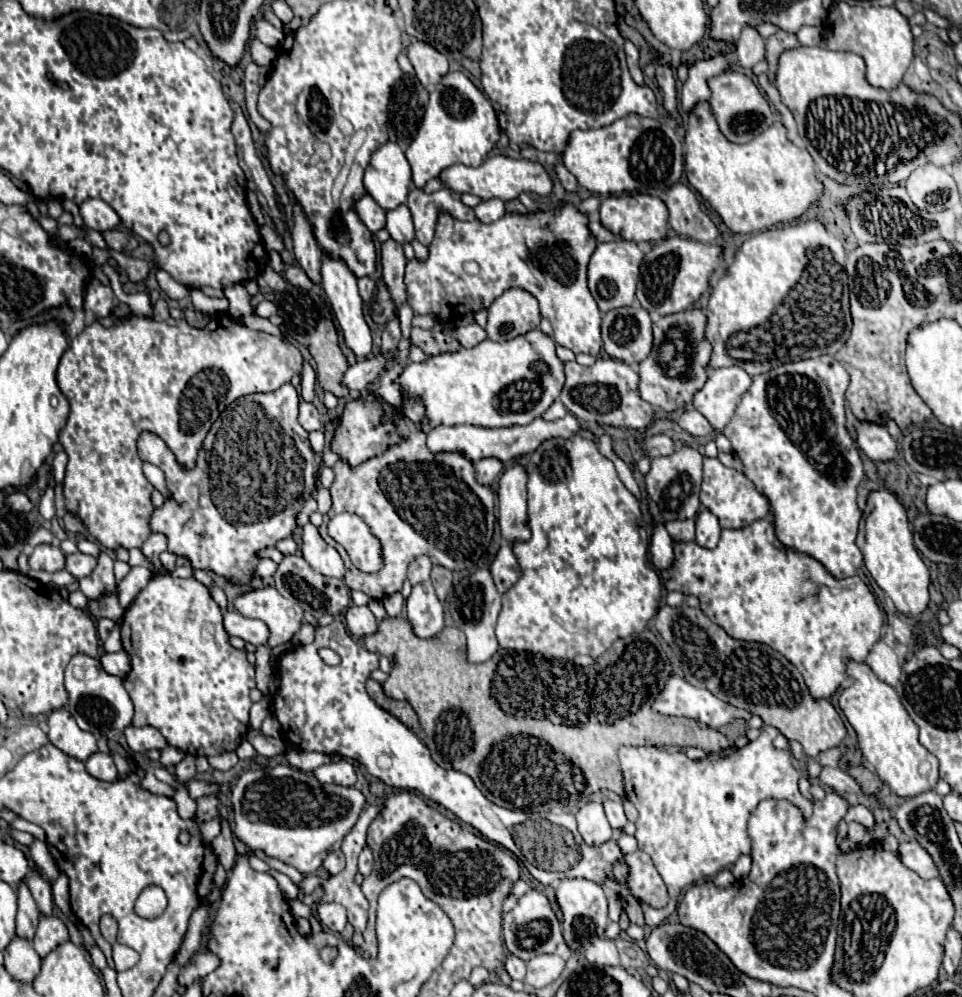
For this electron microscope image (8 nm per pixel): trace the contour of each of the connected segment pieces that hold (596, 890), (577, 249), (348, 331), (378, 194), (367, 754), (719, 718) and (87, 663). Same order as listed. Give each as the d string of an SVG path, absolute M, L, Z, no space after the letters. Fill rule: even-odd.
M562 880L556 888L556 902L562 912L562 936L572 950L578 950L594 936L604 936L608 924L608 904L602 886L590 880Z
M572 204L554 208L548 212L526 214L526 216L506 214L504 218L492 224L460 222L448 212L440 212L434 240L428 246L430 258L426 262L412 260L406 266L404 282L408 286L408 304L414 308L414 314L434 314L438 320L446 322L446 304L456 316L458 314L462 316L464 308L468 312L488 308L494 302L494 294L502 294L504 290L510 290L510 288L522 288L538 300L540 314L552 322L554 340L560 346L572 350L574 354L584 352L590 356L598 356L602 350L602 336L600 336L602 314L586 286L586 266L596 248L596 242L586 228L586 220L588 218L580 214ZM470 260L478 262L480 266L480 272L476 276L466 274L462 268L462 264Z
M324 254L324 262L322 262L322 288L330 300L330 306L334 310L334 316L340 324L342 336L344 336L344 344L356 354L358 360L364 360L370 356L372 352L372 332L364 320L364 312L362 312L362 298L358 294L358 286L356 286L356 278L352 278L352 274L348 274L348 268L344 266L344 262L336 262L334 258L328 258Z
M386 142L380 146L364 174L366 192L374 202L384 210L394 210L406 204L410 182L410 164L398 144Z
M340 620L322 626L316 632L316 640L312 644L294 646L290 652L286 652L276 668L280 686L272 700L272 712L282 726L286 742L300 750L340 754L344 758L356 760L384 784L418 792L430 802L450 810L464 824L476 828L486 840L496 842L522 858L520 848L512 840L512 828L534 814L500 808L486 800L470 776L440 768L420 738L368 696L364 684L376 668L378 654L358 646ZM324 646L340 654L342 662L338 666L326 666L322 658L318 658L318 648Z
M676 674L668 680L668 686L658 694L652 708L660 714L698 720L710 728L720 728L732 722L734 718L750 718L750 712L718 700L708 690L696 688Z
M78 654L72 658L72 662L66 666L66 692L70 696L66 710L74 716L76 724L92 734L108 734L110 730L124 730L132 724L134 706L132 700L122 686L122 680L110 674L104 674L104 668L100 666L98 658L88 658L84 654Z

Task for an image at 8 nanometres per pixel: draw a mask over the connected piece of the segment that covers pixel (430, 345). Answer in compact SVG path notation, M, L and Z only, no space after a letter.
M412 328L412 344L422 348L426 356L438 356L446 352L458 352L460 342L456 342L454 336L438 332L438 330L422 330L422 328Z

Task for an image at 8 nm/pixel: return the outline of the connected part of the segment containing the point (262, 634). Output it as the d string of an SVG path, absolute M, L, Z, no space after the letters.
M230 610L230 612L224 612L224 628L230 636L238 636L244 642L250 642L254 646L268 646L270 630L260 620L246 618L240 612Z

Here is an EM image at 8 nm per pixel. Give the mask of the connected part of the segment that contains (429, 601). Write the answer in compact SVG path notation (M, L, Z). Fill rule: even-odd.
M432 582L412 588L406 600L406 616L420 638L434 638L444 630L444 606L438 600Z

